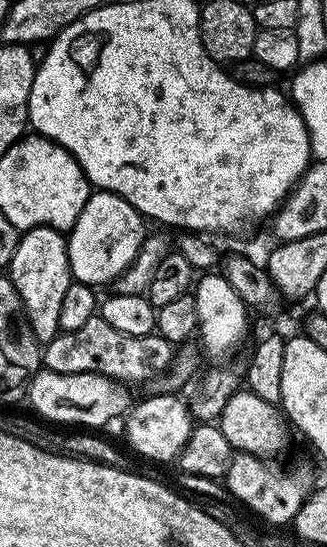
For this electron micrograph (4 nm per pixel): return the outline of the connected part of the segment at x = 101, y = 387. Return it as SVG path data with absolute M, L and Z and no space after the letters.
M42 368L29 380L27 402L34 409L32 412L46 422L58 421L61 425L77 425L73 427L97 431L100 425L107 424L112 417L120 418L130 408L131 400L125 389L124 384L110 381L98 373L56 373Z

